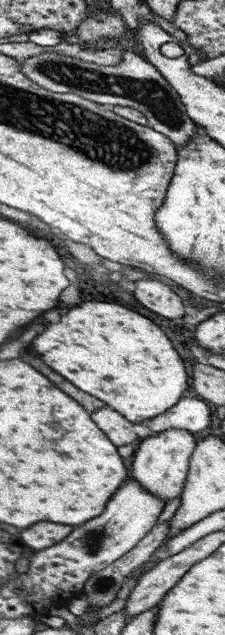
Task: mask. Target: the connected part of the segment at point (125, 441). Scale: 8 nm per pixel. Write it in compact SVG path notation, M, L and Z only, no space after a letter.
M102 407L90 413L90 417L96 423L96 427L112 441L112 445L120 447L120 445L135 445L138 442L136 434L132 432L133 423L124 419L124 416L120 417L120 413Z

